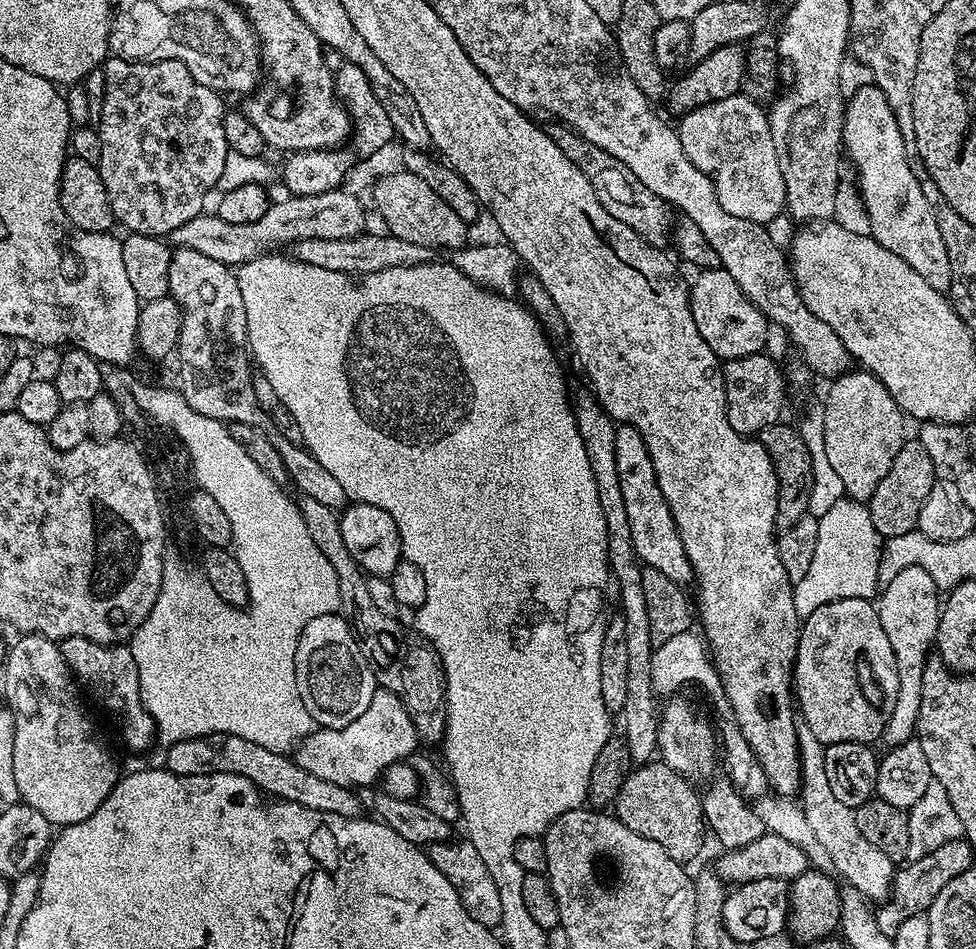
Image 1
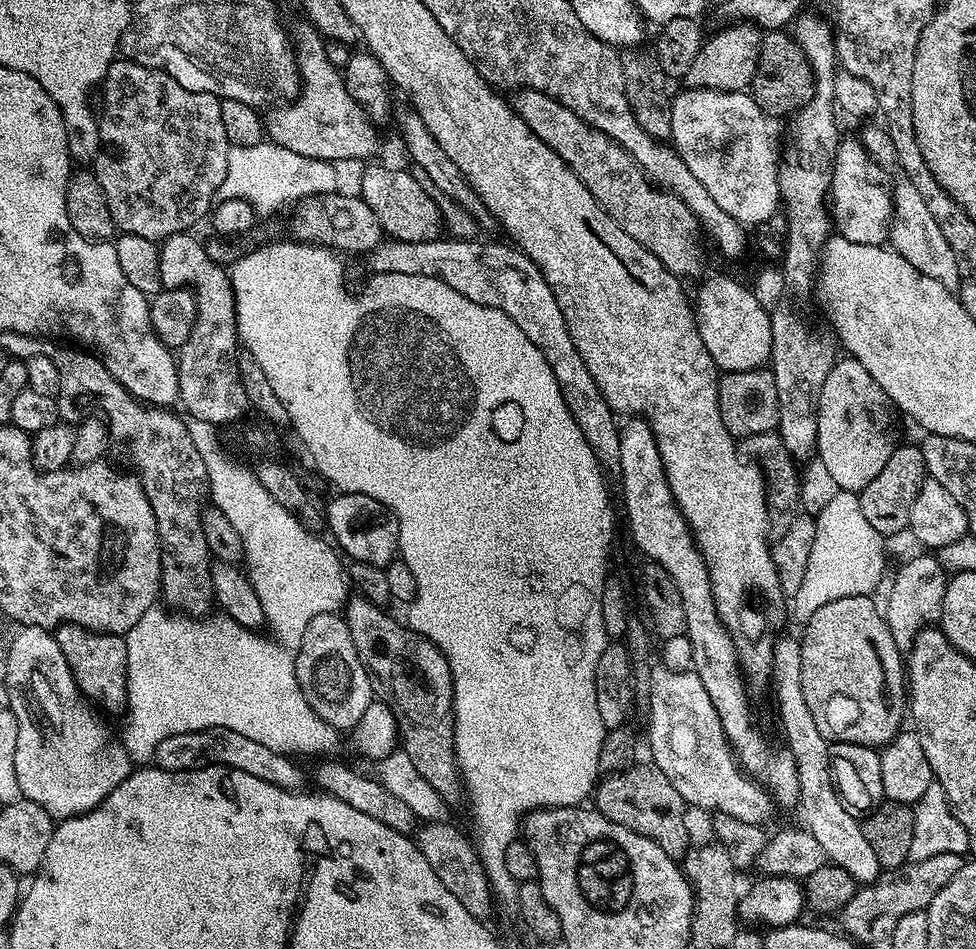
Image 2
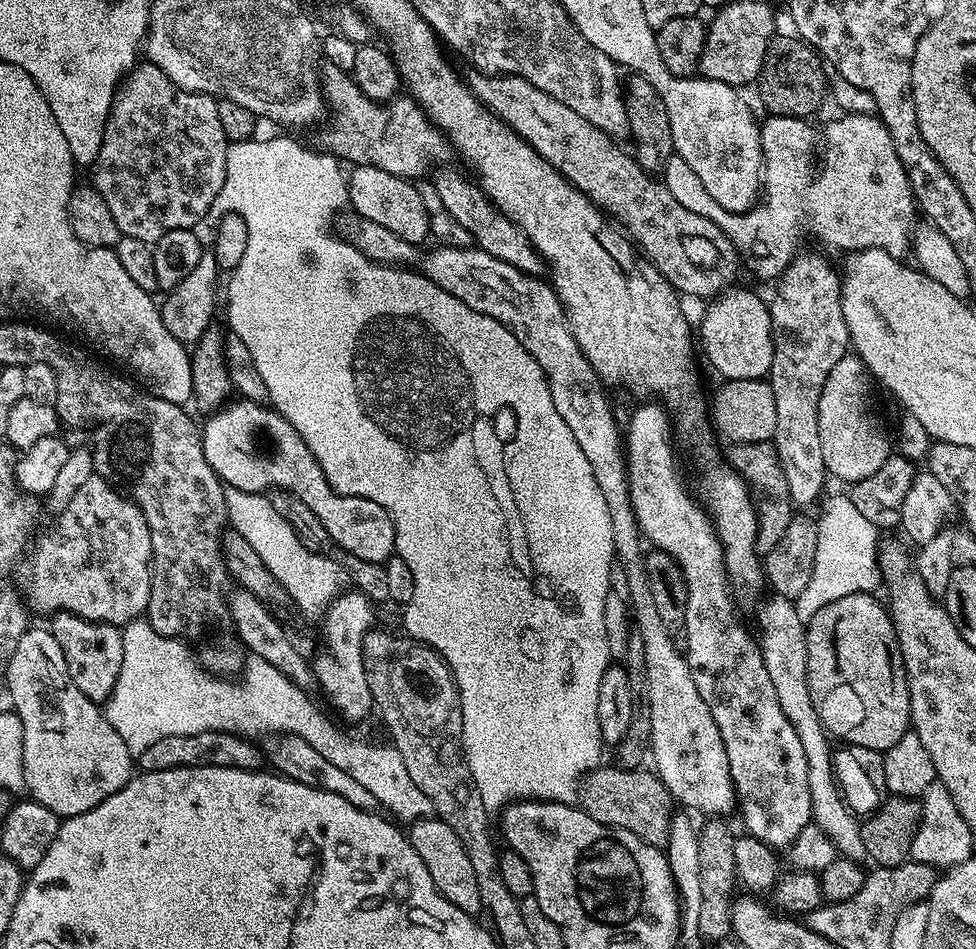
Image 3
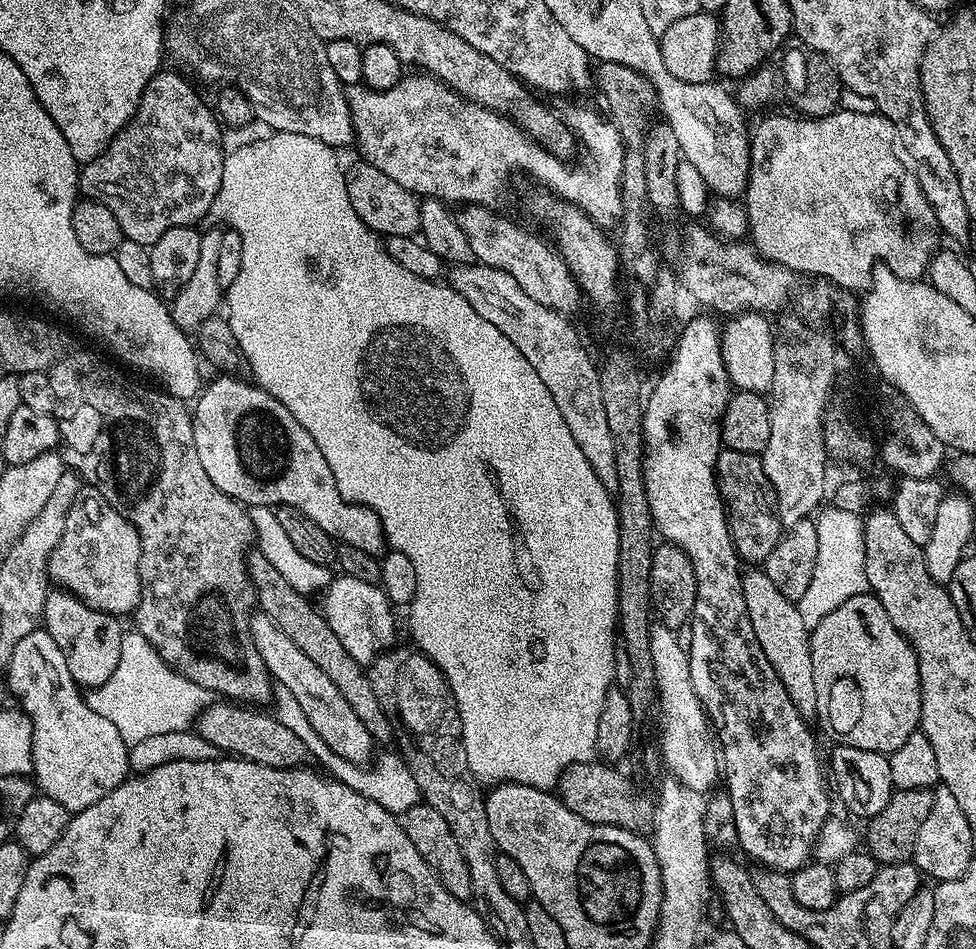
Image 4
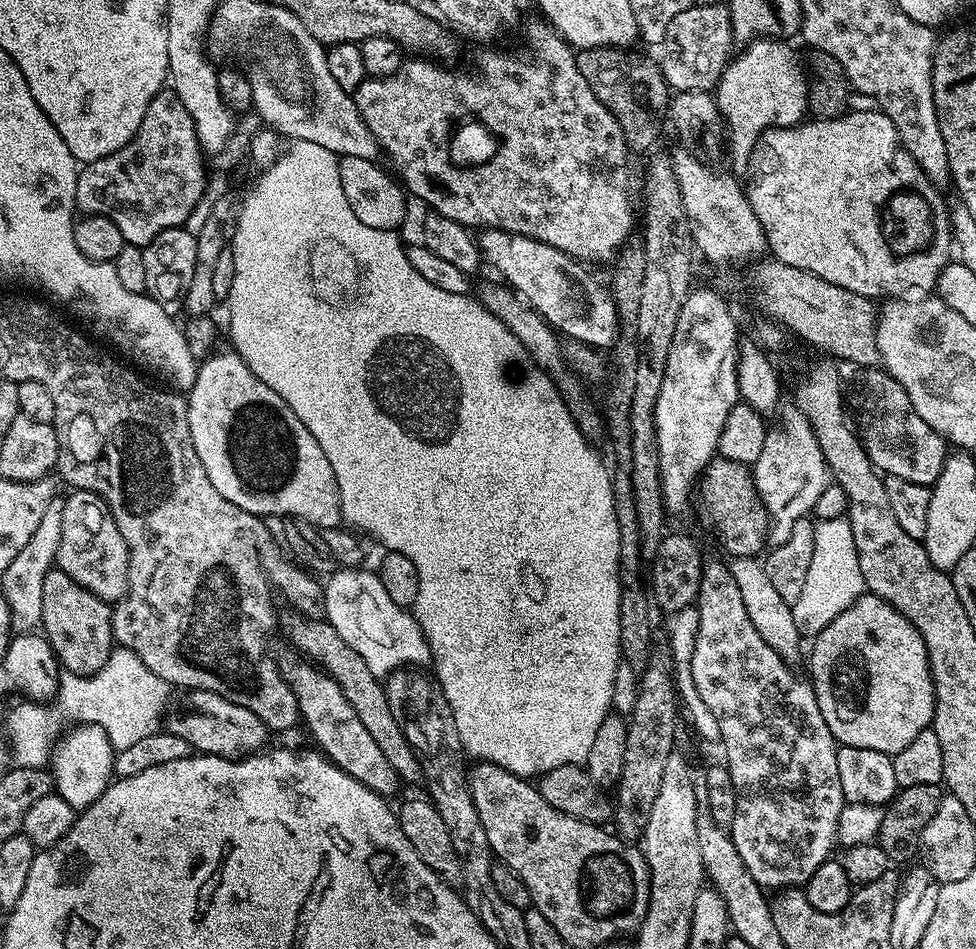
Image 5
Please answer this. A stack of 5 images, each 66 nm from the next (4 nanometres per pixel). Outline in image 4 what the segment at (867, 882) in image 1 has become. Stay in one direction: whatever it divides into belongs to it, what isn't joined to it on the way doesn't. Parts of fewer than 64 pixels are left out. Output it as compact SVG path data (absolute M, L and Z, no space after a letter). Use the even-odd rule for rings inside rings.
M760 568L747 569L743 574L743 593L747 613L754 629L755 640L774 667L786 692L795 702L801 716L816 716L817 691L814 688L814 670L810 627L804 624L797 603L786 598Z

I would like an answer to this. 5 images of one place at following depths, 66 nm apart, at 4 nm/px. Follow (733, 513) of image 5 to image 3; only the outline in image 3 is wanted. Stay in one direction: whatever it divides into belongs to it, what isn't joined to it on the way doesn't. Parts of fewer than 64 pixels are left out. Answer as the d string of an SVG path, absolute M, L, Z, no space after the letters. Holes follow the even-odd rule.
M742 442L741 444L728 444L727 463L735 468L741 481L748 484L752 499L756 505L756 550L761 554L773 550L774 546L785 537L794 515L794 505L790 498L790 486L786 484L786 474L782 474L780 459L776 453L776 445L772 442Z

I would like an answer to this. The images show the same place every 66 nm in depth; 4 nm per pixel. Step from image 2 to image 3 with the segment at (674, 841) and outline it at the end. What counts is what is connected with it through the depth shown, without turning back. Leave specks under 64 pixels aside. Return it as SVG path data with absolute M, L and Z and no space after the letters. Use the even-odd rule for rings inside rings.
M597 766L584 777L578 793L584 811L598 822L625 828L648 844L663 845L668 839L668 826L674 815L674 799L655 771Z

